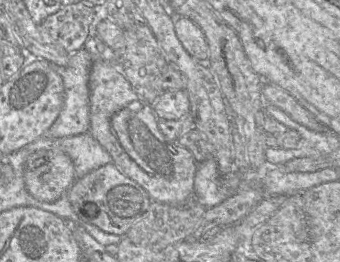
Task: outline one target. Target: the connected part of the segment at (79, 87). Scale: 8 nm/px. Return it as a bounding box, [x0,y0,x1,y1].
[41,48,102,137]

